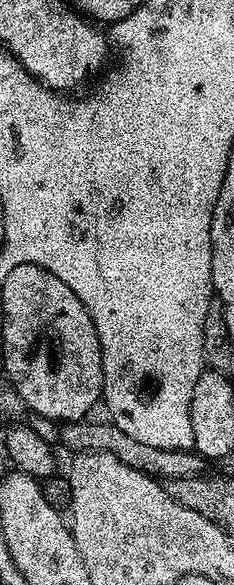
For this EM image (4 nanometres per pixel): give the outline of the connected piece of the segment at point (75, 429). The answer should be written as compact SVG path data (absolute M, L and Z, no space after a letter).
M68 421L60 428L61 440L65 447L71 449L72 453L82 452L107 452L123 462L124 465L131 466L132 469L147 473L154 478L163 480L177 479L179 477L198 476L204 473L205 460L196 451L181 449L179 451L167 451L159 447L144 445L131 438L131 434L126 434L118 428L112 421Z

